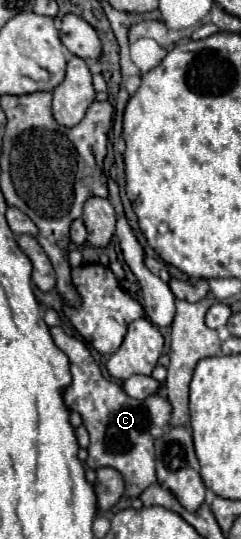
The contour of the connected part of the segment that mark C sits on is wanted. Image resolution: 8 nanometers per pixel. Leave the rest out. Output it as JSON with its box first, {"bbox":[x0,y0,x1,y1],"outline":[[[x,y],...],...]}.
{"bbox":[50,327,172,499],"outline":[[[60,327],[50,329],[50,333],[58,349],[64,351],[70,359],[72,385],[64,393],[64,403],[68,409],[74,409],[82,415],[82,421],[90,433],[90,447],[86,459],[88,467],[94,471],[98,471],[100,467],[116,469],[124,479],[124,493],[136,499],[146,487],[156,481],[154,441],[164,435],[164,429],[170,427],[172,405],[160,395],[150,395],[142,401],[130,399],[118,383],[104,379],[100,367],[96,365],[94,357],[82,341],[68,337]]]}

